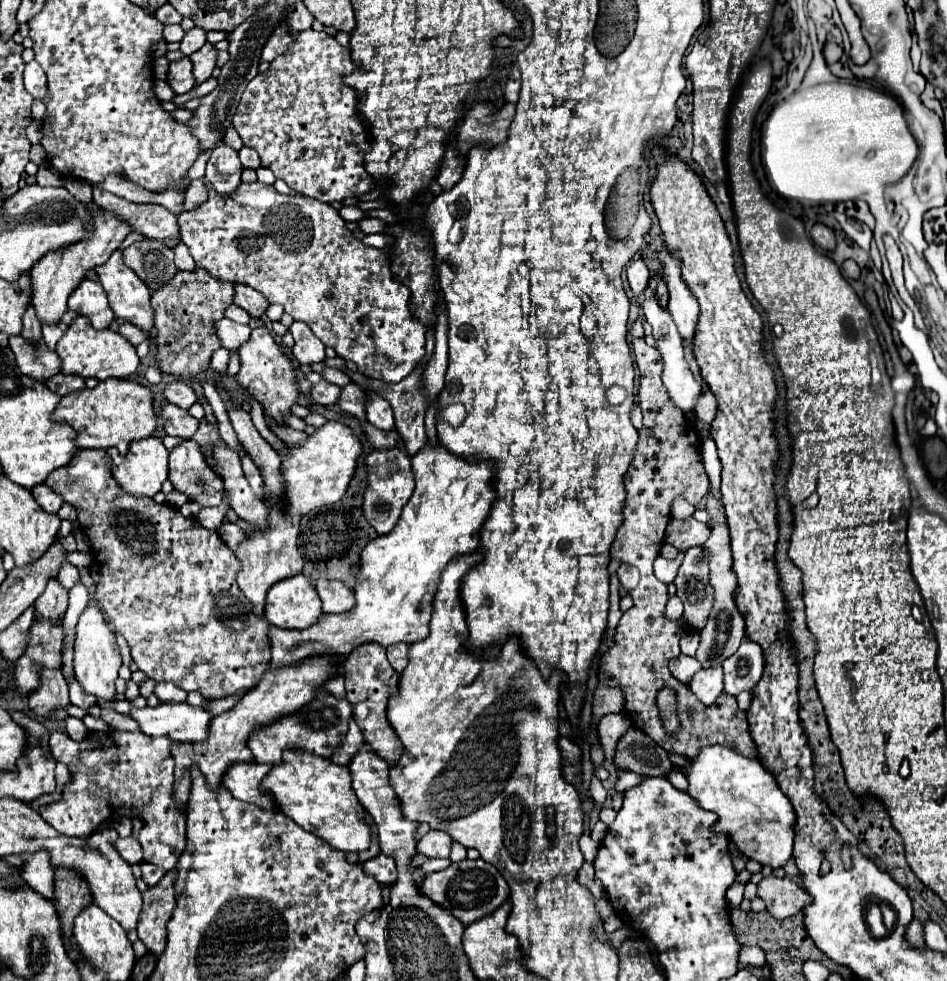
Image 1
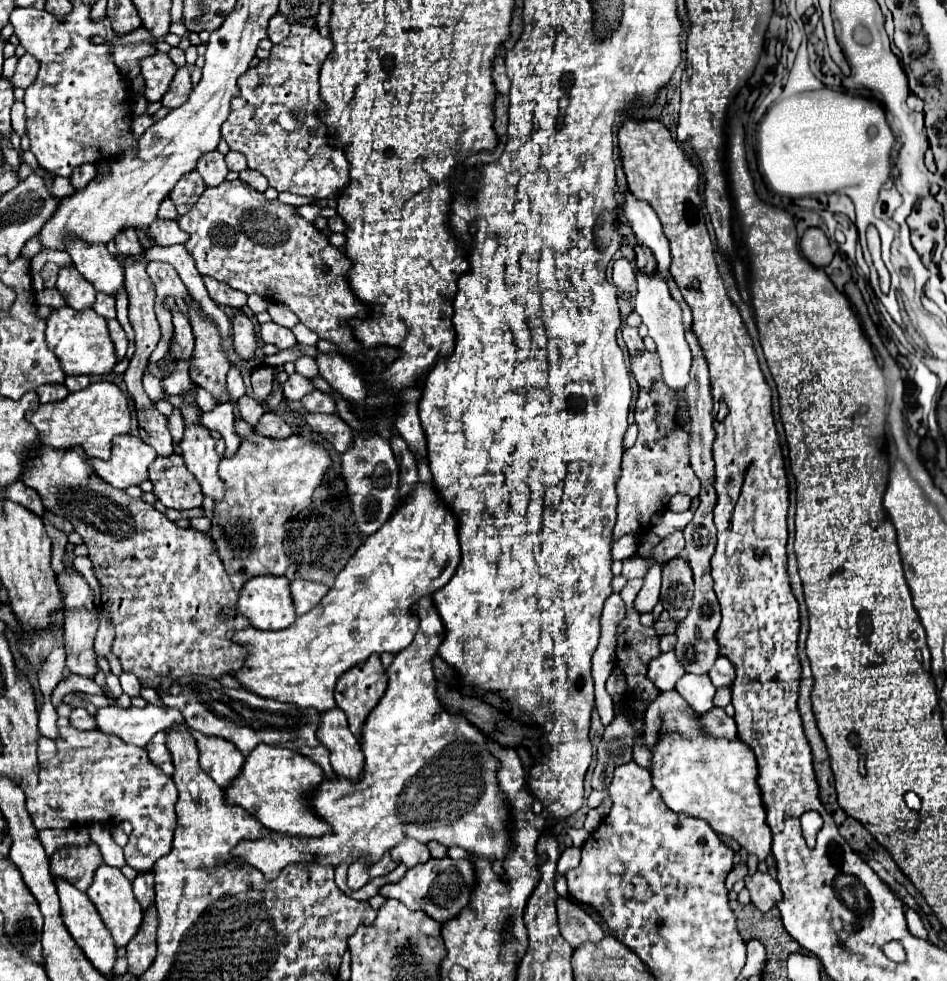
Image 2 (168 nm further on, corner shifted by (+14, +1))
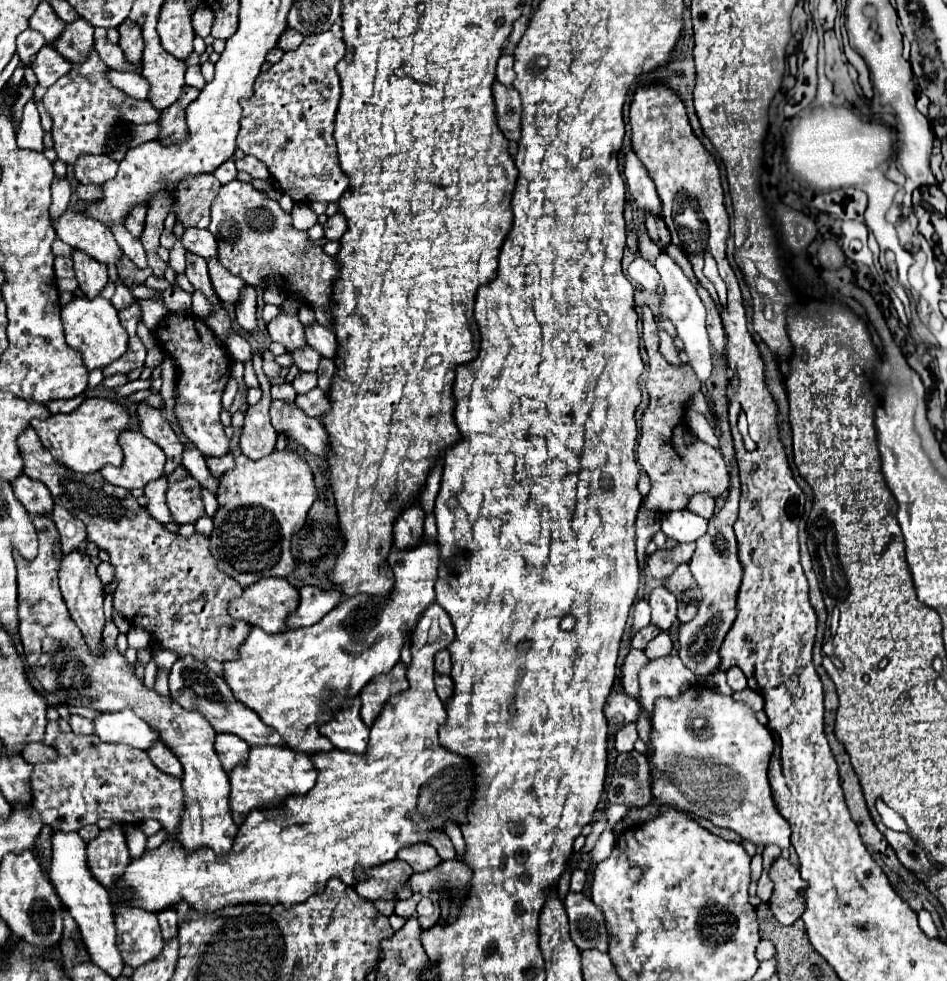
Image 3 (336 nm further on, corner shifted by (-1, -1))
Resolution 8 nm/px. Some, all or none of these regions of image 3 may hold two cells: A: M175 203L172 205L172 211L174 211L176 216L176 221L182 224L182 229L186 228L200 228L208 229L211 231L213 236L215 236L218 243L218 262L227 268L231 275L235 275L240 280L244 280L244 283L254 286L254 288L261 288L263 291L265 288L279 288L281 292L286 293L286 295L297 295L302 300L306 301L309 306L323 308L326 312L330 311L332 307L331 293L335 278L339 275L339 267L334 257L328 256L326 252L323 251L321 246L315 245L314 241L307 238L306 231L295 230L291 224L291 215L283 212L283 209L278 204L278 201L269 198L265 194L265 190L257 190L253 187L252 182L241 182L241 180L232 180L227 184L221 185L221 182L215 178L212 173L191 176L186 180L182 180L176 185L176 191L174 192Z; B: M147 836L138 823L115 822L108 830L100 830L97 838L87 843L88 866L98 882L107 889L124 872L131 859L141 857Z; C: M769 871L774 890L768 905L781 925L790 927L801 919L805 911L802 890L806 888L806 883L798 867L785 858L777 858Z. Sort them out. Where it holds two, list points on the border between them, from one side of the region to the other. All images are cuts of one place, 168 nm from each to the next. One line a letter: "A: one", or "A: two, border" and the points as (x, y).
A: two, border (221, 185), (210, 205), (208, 228)
B: two, border (124, 825), (123, 831), (127, 849), (132, 858)
C: one

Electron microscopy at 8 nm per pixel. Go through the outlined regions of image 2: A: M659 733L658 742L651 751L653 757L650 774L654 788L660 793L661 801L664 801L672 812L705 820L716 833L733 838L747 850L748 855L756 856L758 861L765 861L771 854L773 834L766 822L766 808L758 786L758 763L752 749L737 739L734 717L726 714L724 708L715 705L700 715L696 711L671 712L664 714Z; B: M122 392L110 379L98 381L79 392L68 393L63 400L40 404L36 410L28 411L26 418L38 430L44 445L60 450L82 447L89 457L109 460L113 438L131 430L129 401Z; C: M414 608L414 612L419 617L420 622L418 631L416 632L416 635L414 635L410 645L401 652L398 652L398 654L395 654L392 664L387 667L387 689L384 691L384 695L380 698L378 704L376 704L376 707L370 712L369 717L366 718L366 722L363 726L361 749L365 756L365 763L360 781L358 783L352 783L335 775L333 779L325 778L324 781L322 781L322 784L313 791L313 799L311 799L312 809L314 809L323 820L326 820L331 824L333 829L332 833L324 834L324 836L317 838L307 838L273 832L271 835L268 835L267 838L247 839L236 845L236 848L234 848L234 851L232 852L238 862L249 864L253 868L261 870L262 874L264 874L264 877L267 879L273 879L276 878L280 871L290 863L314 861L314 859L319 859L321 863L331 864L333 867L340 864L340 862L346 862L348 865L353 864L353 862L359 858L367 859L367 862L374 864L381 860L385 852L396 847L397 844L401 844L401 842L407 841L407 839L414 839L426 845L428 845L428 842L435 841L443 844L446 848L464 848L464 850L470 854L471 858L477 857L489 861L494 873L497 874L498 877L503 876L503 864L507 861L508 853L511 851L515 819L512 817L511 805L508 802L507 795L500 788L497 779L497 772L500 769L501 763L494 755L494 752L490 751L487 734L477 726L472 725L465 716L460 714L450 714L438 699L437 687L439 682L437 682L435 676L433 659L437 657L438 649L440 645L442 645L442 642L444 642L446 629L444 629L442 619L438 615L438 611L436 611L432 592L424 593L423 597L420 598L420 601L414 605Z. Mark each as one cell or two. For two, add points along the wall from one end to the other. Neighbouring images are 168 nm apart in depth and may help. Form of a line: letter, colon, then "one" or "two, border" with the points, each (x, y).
A: two, border (699, 715), (698, 723), (704, 734), (712, 738), (736, 739)
B: one
C: one

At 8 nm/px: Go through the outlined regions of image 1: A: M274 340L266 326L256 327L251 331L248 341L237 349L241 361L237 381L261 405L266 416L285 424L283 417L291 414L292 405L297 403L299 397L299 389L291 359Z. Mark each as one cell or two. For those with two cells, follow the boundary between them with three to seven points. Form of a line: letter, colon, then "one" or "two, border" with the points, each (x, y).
A: one

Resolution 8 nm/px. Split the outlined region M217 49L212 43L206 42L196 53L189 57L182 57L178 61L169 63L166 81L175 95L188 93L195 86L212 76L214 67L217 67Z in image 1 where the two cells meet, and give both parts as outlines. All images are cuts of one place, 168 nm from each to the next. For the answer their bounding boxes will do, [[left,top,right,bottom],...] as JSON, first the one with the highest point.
[[189,42,217,86],[166,57,195,95]]

